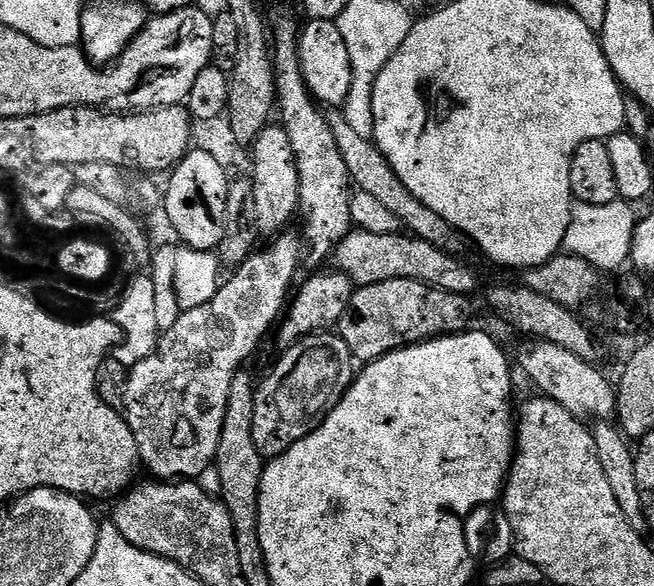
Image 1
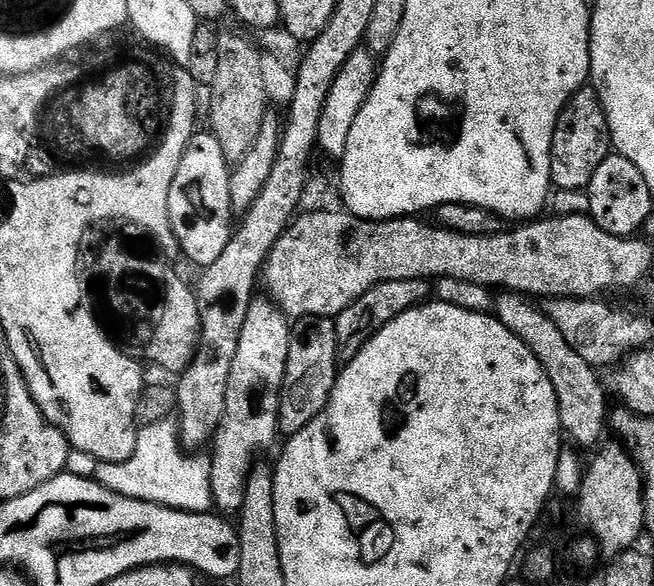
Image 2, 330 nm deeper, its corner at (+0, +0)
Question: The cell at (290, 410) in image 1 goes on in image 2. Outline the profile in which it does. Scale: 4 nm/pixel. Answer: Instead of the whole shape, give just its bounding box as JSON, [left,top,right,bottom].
[280,318,336,437]

